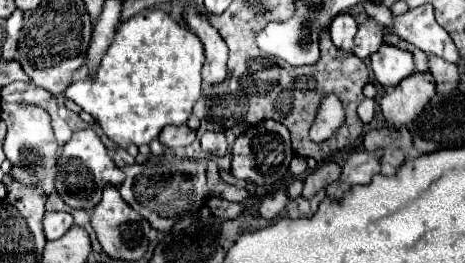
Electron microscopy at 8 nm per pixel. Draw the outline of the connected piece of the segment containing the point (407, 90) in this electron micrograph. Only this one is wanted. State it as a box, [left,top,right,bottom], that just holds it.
[379,71,435,127]

